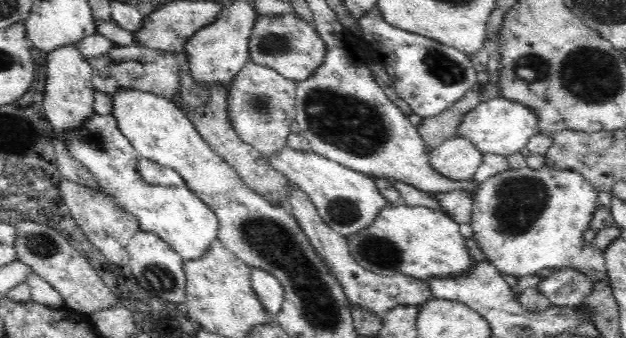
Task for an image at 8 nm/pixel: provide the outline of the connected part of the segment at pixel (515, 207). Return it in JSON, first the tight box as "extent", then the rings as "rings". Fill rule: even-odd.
{"extent":[468,166,609,285],"rings":[[[543,166],[541,170],[533,170],[532,167],[508,168],[477,186],[468,222],[473,231],[472,239],[478,244],[485,261],[501,276],[519,279],[537,272],[546,273],[551,267],[560,267],[580,270],[595,285],[600,280],[609,281],[604,251],[592,246],[591,242],[583,245],[582,241],[583,232],[590,227],[591,217],[598,209],[596,192],[592,183],[576,171],[551,166]]]}

